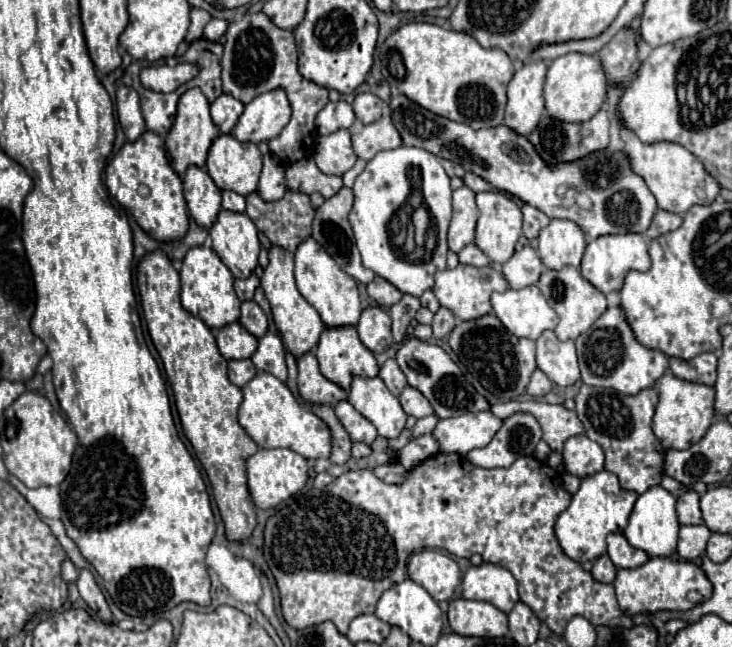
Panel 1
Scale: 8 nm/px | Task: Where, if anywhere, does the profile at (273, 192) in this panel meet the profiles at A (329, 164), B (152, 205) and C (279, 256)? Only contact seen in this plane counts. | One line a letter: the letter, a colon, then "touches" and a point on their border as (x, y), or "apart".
A: apart
B: apart
C: apart

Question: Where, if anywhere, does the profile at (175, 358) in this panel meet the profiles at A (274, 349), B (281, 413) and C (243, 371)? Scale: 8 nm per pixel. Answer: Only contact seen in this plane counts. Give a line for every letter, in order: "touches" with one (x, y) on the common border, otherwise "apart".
A: apart
B: touches (240, 424)
C: touches (229, 378)

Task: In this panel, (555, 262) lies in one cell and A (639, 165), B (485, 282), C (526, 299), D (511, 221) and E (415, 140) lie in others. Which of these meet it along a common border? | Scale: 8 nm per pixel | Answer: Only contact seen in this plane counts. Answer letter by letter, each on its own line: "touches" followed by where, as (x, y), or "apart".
A: apart
B: apart
C: apart
D: apart
E: touches (575, 224)

